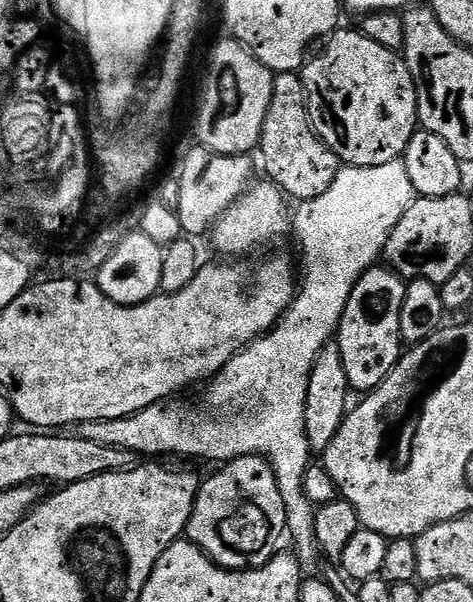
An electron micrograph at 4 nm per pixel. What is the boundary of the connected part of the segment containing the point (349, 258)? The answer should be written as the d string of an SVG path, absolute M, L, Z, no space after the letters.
M403 161L377 166L341 165L338 176L334 176L334 184L330 184L330 188L326 188L322 196L299 203L295 207L290 226L294 234L296 230L300 250L304 253L304 274L302 270L302 281L296 297L268 333L238 351L220 369L220 373L211 379L208 406L157 404L118 420L79 423L77 437L116 449L128 449L139 456L181 454L184 458L205 458L208 462L216 462L215 464L232 462L242 456L262 455L268 459L272 471L276 473L276 483L288 509L287 537L290 542L292 538L291 549L300 562L301 571L308 576L315 575L321 569L320 562L322 563L322 553L314 536L316 511L310 500L306 500L306 491L302 489L302 476L306 476L306 468L314 457L312 445L306 436L306 392L310 384L310 372L314 368L314 360L318 360L318 352L322 352L326 343L335 339L336 332L340 329L342 312L346 312L346 304L350 300L350 292L354 292L360 277L381 261L386 240L390 232L394 232L394 224L398 224L402 216L406 216L417 197Z

